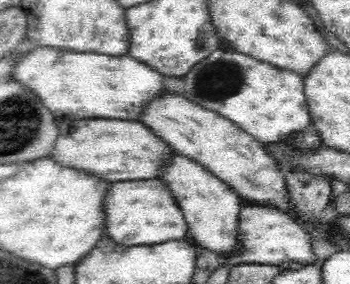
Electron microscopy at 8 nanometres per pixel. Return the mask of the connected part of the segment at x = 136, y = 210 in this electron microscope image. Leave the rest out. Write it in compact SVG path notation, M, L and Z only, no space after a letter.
M156 178L108 183L100 208L104 214L103 236L122 247L165 243L183 239L187 234L182 212Z

